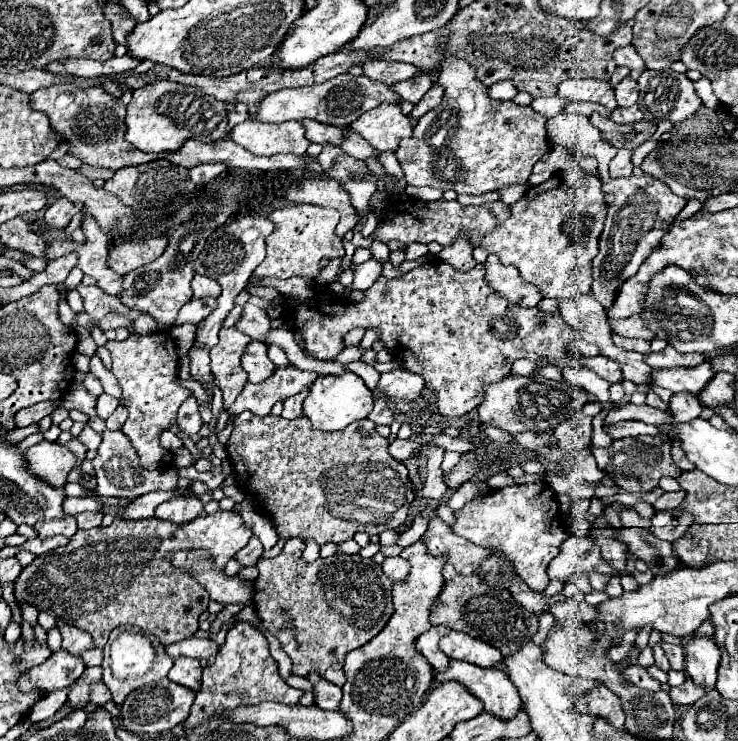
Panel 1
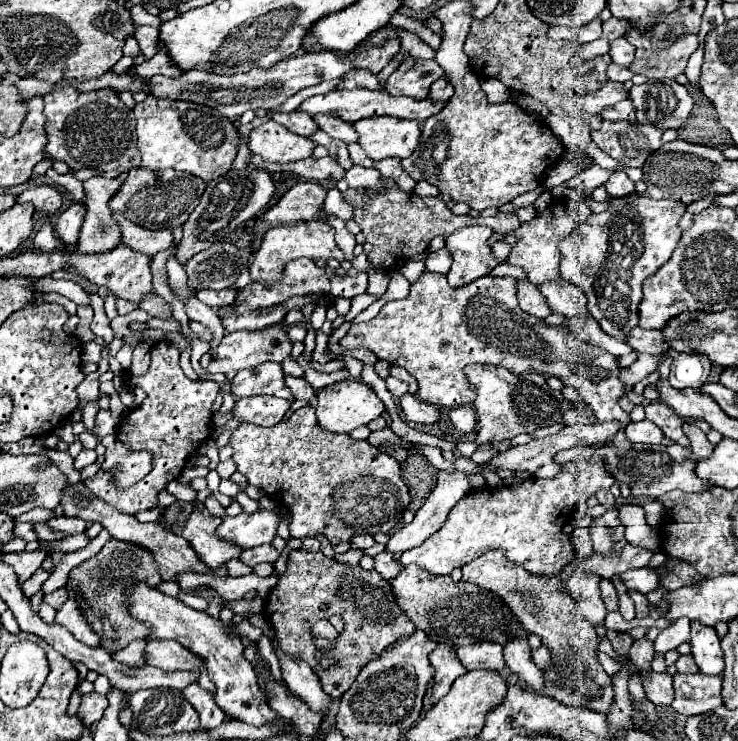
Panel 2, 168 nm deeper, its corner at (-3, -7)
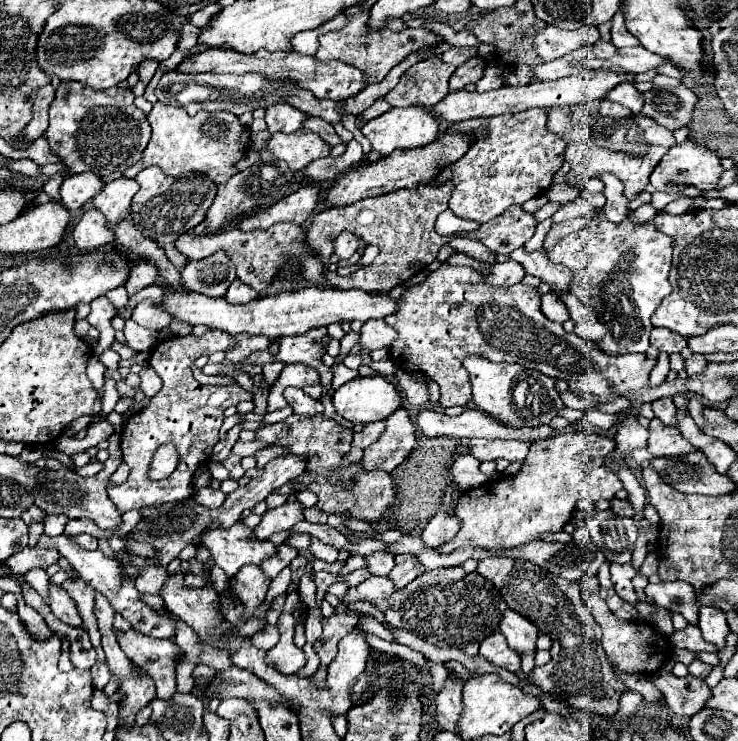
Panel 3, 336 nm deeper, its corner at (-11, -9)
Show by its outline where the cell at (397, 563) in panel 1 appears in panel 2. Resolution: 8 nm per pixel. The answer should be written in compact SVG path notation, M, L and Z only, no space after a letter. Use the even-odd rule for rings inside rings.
M379 553L373 557L373 569L383 577L383 579L391 579L395 577L403 567L399 563L395 563L391 553Z

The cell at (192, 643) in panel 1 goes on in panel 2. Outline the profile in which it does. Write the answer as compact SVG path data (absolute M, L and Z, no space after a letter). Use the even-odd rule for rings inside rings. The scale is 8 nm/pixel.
M157 639L147 641L145 663L155 665L159 669L169 669L169 671L177 671L177 669L195 671L203 667L199 657L191 657L191 653L183 649L183 645L175 645L175 641L157 641Z

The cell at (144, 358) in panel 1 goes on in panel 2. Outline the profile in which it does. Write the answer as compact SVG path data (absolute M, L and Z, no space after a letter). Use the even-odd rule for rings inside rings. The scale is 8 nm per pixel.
M165 341L153 345L151 365L143 377L133 377L129 371L125 371L123 377L127 379L127 385L141 387L147 393L147 397L139 407L123 415L117 429L117 439L131 451L141 449L151 451L155 457L153 471L135 485L131 485L129 489L118 489L113 484L112 474L103 470L89 477L85 483L99 499L115 505L121 513L135 515L137 511L159 507L157 495L167 487L169 481L181 475L187 459L197 451L201 443L205 443L211 437L213 433L213 425L209 429L211 405L219 393L219 383L187 379L179 367L179 349Z

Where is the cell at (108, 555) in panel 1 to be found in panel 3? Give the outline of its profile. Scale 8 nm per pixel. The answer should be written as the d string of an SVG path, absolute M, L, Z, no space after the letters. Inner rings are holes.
M285 503L281 507L269 509L263 517L261 523L253 529L253 537L259 541L267 541L273 533L283 531L283 529L291 529L295 523L303 521L303 513L301 513L301 505L293 505L293 503Z

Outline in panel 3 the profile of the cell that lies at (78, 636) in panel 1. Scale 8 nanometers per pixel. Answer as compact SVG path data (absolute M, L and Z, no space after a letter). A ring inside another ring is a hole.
M49 585L49 607L55 613L55 617L61 619L63 623L67 623L71 627L81 627L83 625L83 621L77 613L75 601L65 593L63 587Z

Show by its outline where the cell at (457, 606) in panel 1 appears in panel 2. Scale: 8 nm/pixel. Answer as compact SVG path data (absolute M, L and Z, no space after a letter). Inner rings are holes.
M419 565L405 567L397 577L389 581L399 609L413 621L413 625L437 643L467 645L477 641L507 643L509 637L523 635L511 609L493 591L481 589L467 581L453 581L449 575L431 575Z

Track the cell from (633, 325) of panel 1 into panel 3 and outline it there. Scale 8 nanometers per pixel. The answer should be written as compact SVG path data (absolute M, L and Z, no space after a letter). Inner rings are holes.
M663 327L651 331L651 345L657 347L663 353L681 353L681 349L687 345L687 339L681 335L675 335L673 331L667 331Z

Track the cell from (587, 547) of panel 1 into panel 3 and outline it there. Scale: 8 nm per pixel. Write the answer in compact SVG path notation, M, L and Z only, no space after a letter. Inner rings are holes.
M659 581L659 583L649 583L645 587L649 601L653 601L657 607L665 607L671 613L681 613L691 625L697 625L697 599L695 591L689 583L685 581Z

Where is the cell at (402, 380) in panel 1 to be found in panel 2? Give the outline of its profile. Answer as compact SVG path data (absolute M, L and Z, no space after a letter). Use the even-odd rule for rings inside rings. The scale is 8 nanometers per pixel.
M405 393L401 397L401 411L403 415L407 415L407 421L417 423L417 425L433 425L441 419L441 413L435 405L425 403L411 393Z

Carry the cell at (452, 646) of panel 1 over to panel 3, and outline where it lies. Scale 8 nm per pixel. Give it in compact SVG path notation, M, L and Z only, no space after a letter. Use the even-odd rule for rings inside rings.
M493 633L481 643L479 655L485 657L489 663L499 665L511 673L521 669L521 657L509 649L509 645L501 633Z

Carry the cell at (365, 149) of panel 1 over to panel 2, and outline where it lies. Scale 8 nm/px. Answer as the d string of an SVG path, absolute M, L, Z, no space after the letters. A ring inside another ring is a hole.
M313 115L313 119L317 121L319 129L327 131L333 139L341 139L341 141L345 141L345 143L357 143L357 137L359 137L359 135L357 135L355 129L353 129L349 123L345 123L343 119L333 117L333 115Z

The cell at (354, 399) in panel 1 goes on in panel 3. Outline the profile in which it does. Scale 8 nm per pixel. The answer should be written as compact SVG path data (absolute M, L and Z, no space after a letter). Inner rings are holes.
M381 375L357 377L333 391L333 407L337 415L353 425L387 419L399 405L401 395Z

